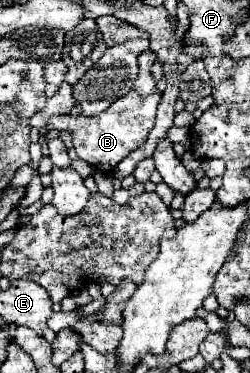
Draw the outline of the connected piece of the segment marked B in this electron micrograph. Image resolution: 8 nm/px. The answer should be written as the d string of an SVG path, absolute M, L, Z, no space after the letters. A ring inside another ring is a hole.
M145 50L139 56L139 76L137 76L133 88L125 96L121 96L117 102L113 102L105 112L91 116L91 118L85 118L81 114L79 116L63 114L59 118L51 118L47 128L49 130L53 130L53 128L69 130L73 134L75 152L81 160L89 162L95 170L113 172L115 166L127 154L131 154L135 148L139 148L147 140L151 128L155 126L155 112L161 102L161 92L157 88L157 82L151 76L153 62L155 62L155 54L151 50Z

